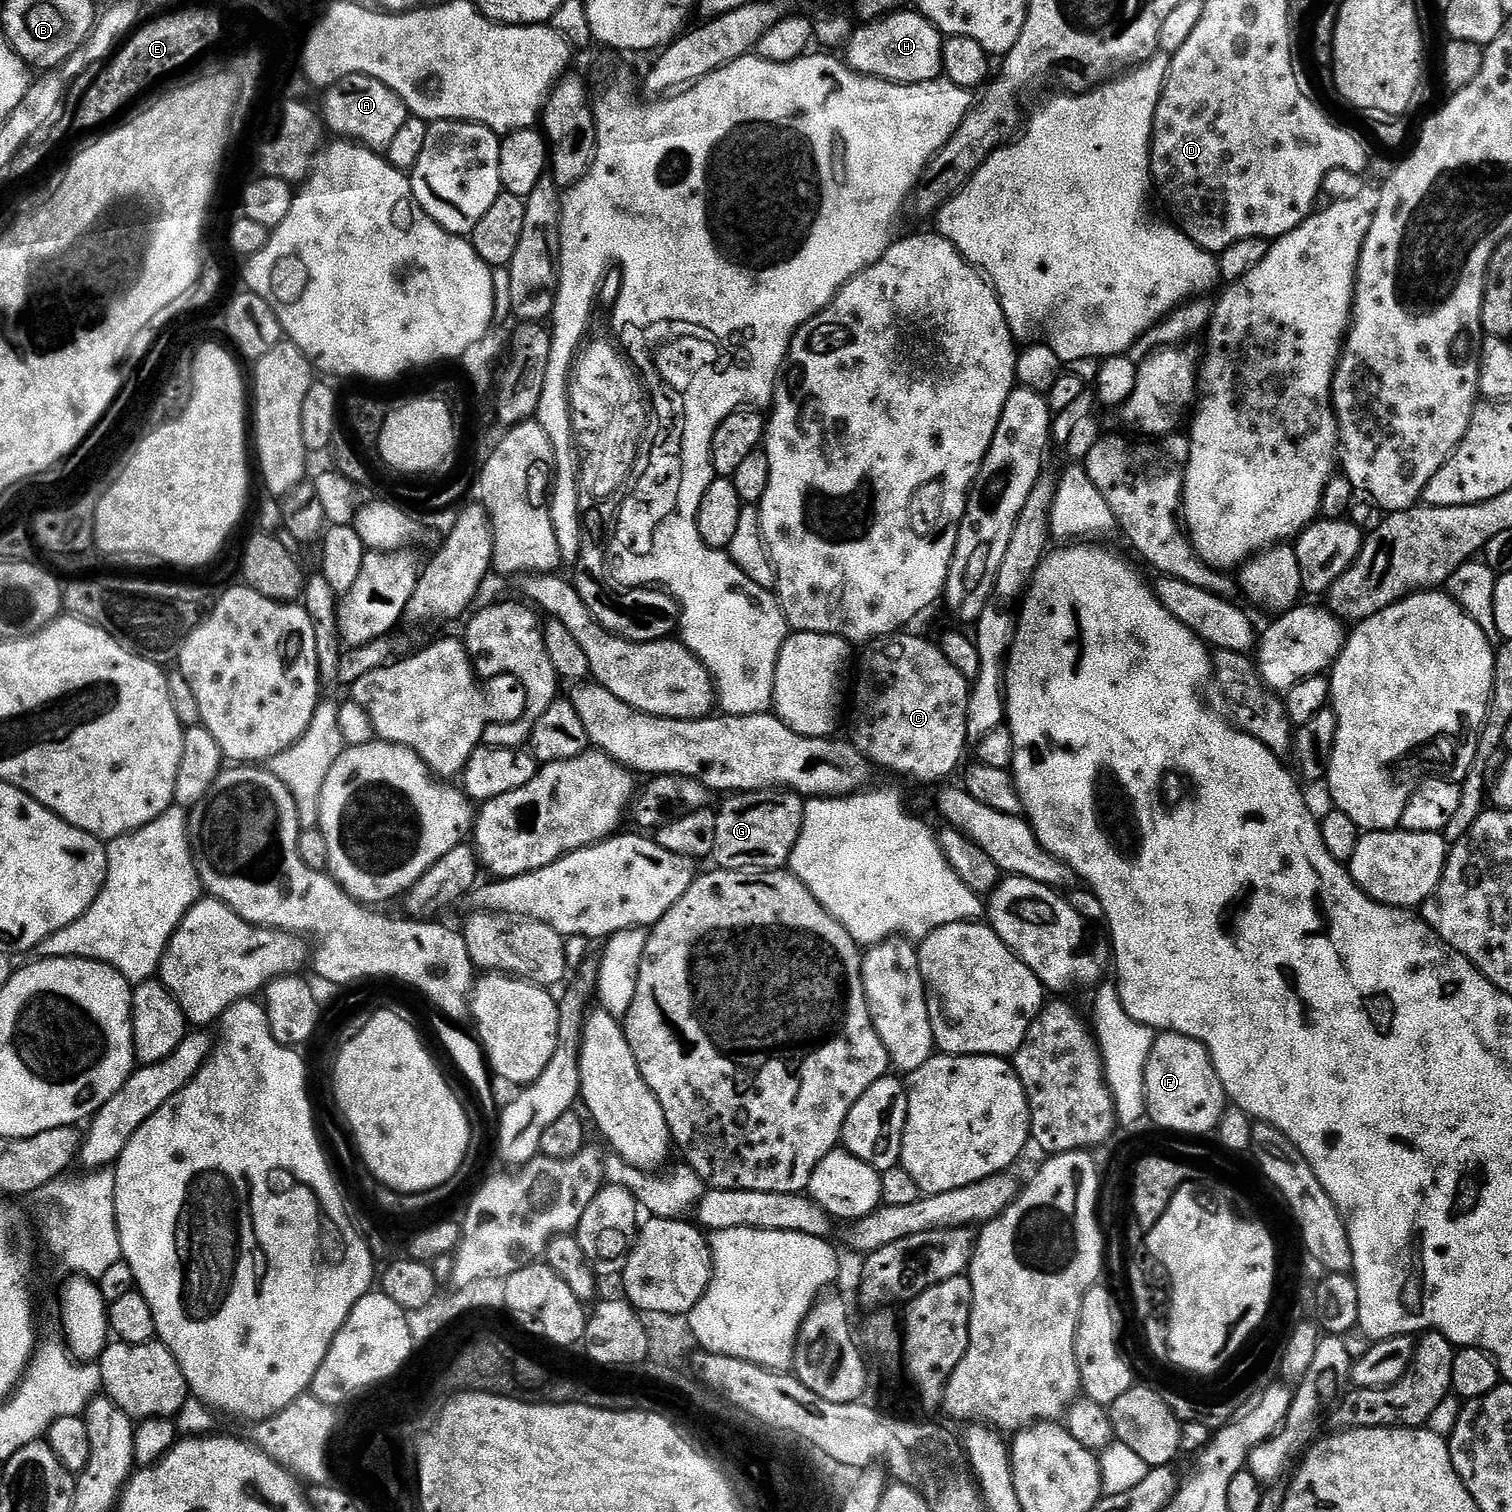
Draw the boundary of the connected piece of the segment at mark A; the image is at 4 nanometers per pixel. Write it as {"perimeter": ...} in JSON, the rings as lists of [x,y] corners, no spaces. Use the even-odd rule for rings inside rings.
{"perimeter":[[[348,76],[345,80],[339,80],[337,84],[332,85],[323,93],[323,96],[323,127],[327,131],[329,128],[334,134],[333,137],[362,144],[364,147],[372,149],[373,152],[383,153],[390,146],[390,142],[394,140],[394,134],[405,131],[407,124],[404,123],[410,120],[410,113],[402,102],[402,98],[398,98],[398,94],[394,94],[394,90],[390,90],[385,84],[369,76]]]}

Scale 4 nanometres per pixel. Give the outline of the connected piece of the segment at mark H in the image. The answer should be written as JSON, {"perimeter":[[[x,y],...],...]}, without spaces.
{"perimeter":[[[893,11],[875,21],[876,48],[880,51],[879,75],[890,78],[894,84],[925,84],[941,75],[945,37],[919,11],[904,11]]]}

